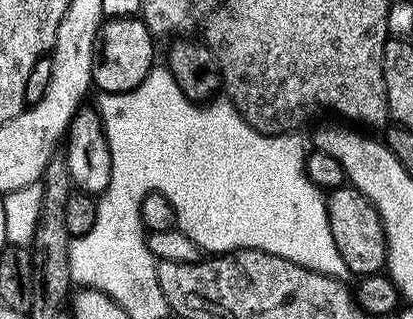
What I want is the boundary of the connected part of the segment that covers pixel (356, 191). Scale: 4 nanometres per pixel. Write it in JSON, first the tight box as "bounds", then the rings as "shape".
{"bounds":[326,186,386,278],"shape":[[[343,186],[335,188],[326,196],[326,209],[328,210],[328,222],[332,230],[332,238],[336,242],[336,250],[340,250],[340,258],[344,258],[344,266],[347,273],[355,278],[363,278],[374,273],[381,273],[386,267],[386,231],[382,229],[382,220],[378,217],[378,211],[374,204],[359,188]]]}

